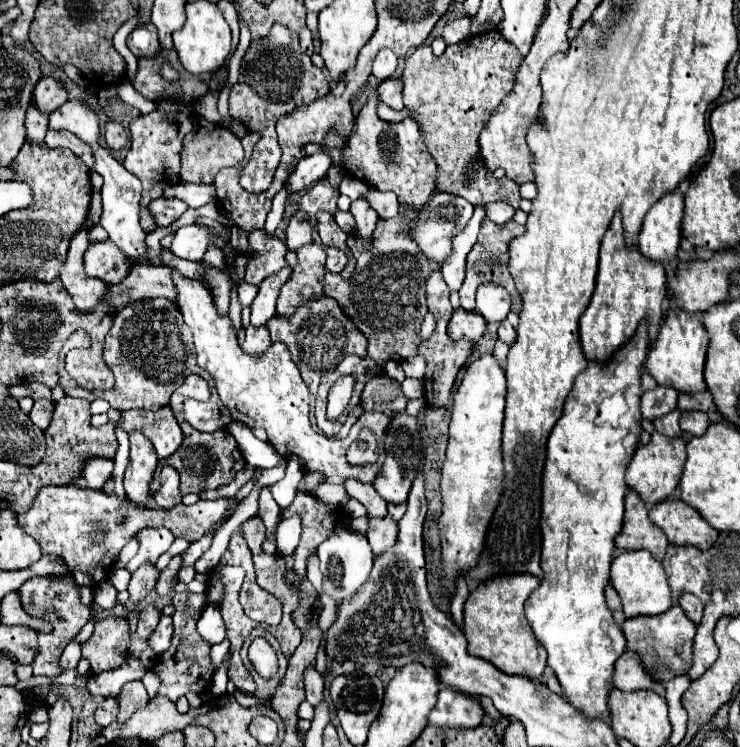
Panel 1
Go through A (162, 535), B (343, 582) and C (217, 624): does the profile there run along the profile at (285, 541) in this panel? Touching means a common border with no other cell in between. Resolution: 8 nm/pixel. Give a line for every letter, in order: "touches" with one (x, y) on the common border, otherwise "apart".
A: apart
B: apart
C: apart

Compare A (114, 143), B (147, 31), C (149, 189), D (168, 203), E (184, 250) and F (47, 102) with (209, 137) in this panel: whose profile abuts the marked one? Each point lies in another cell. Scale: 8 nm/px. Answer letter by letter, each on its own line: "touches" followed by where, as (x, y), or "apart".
A: apart
B: apart
C: touches (181, 148)
D: apart
E: apart
F: apart

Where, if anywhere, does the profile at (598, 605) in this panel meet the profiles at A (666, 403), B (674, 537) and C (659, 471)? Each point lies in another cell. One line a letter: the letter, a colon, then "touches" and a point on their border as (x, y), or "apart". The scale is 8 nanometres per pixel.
A: touches (640, 405)
B: apart
C: touches (627, 467)

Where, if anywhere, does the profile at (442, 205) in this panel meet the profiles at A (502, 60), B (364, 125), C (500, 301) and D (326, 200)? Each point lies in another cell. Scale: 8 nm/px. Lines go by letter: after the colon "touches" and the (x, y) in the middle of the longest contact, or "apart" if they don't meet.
A: touches (457, 195)
B: touches (429, 199)
C: apart
D: apart

